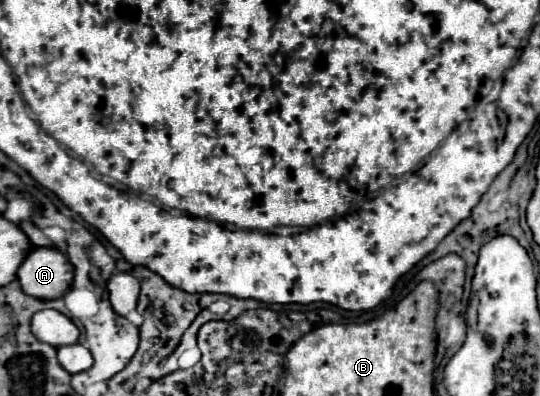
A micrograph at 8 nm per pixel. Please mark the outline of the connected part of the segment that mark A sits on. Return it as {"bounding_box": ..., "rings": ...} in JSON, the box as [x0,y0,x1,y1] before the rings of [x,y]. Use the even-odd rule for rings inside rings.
{"bounding_box":[18,248,72,300],"rings":[[[34,248],[18,268],[18,282],[28,296],[56,300],[70,290],[72,264],[56,248]]]}

